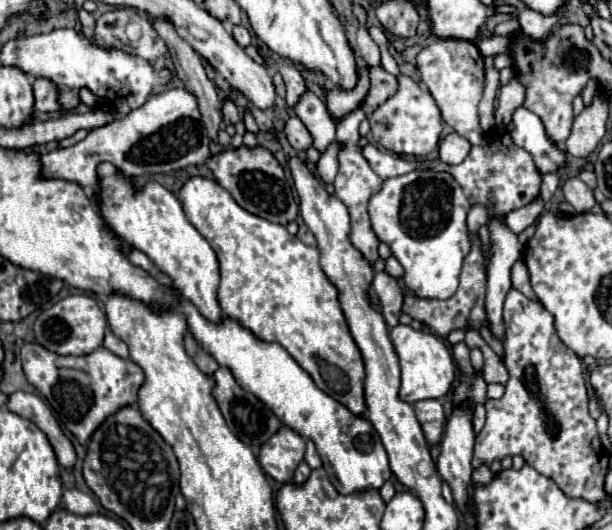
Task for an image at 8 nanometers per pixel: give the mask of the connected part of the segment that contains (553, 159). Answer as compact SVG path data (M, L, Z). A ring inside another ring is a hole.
M523 106L515 110L507 132L511 134L511 140L527 150L539 168L541 174L554 172L566 163L566 156L557 145L549 140L543 124L539 124L539 116L533 112L527 112Z

